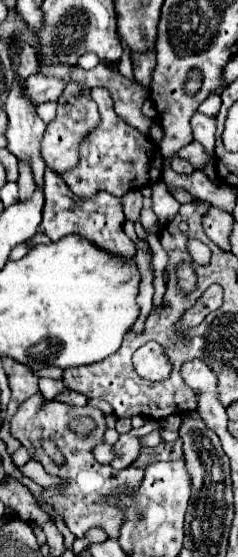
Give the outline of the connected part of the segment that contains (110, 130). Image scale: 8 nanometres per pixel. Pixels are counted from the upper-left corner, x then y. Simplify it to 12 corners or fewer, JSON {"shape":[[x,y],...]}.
{"shape":[[93,88],[101,124],[61,174],[79,198],[159,182],[155,142]]}

